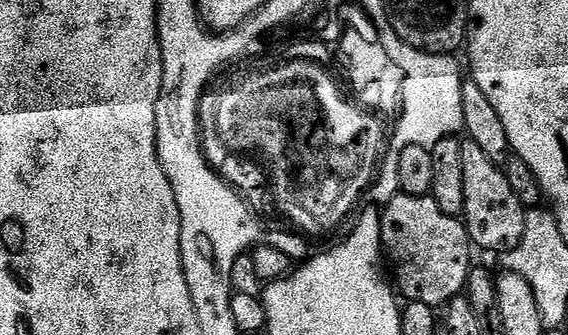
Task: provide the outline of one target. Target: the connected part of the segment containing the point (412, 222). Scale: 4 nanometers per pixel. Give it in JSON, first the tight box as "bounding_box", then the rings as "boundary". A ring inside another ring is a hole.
{"bounding_box":[380,191,472,307],"boundary":[[[401,191],[385,202],[380,216],[382,247],[392,270],[392,281],[407,302],[442,307],[467,288],[472,242],[459,218],[444,215],[431,196],[417,197]]]}

